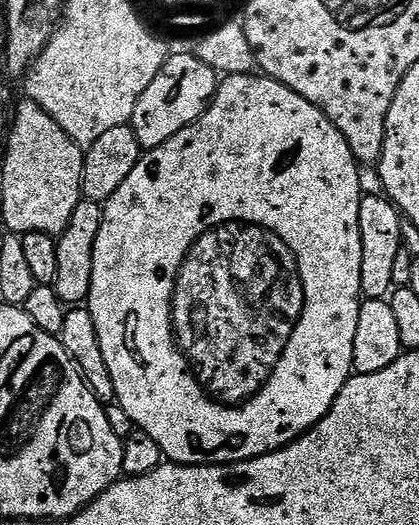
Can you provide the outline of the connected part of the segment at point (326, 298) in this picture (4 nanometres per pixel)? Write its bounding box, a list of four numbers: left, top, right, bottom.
[86,72,362,465]

